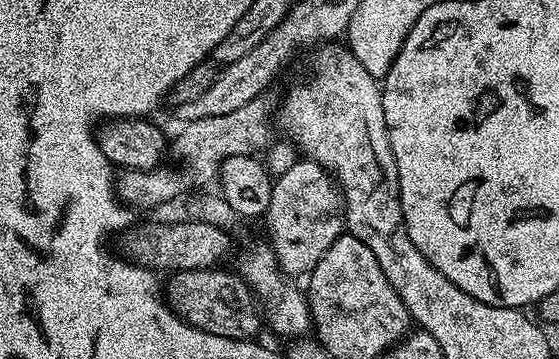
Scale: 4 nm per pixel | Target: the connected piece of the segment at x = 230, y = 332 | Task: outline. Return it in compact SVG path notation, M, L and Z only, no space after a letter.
M225 267L212 269L183 269L172 274L173 277L163 289L163 297L170 309L183 318L188 325L211 335L226 337L232 341L247 341L256 338L263 326L263 306L253 288L236 272L228 273Z

